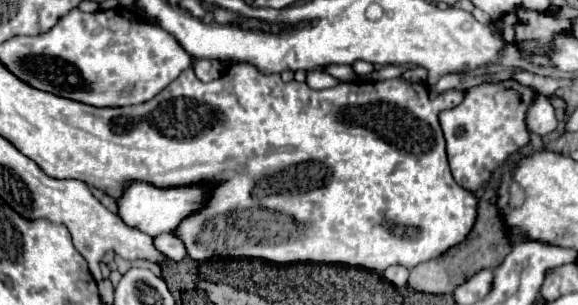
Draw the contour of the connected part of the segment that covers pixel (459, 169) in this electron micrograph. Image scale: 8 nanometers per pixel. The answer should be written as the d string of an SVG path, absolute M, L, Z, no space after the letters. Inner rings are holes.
M514 79L510 81L500 81L500 83L480 83L464 91L464 99L460 105L452 109L440 111L440 125L446 137L446 151L448 151L448 163L452 169L452 175L460 187L468 191L480 191L488 185L492 173L506 163L506 159L514 153L518 153L522 147L530 143L530 129L526 125L526 113L530 105L536 99L536 89L532 87L522 87ZM530 91L530 99L522 99L524 93Z

